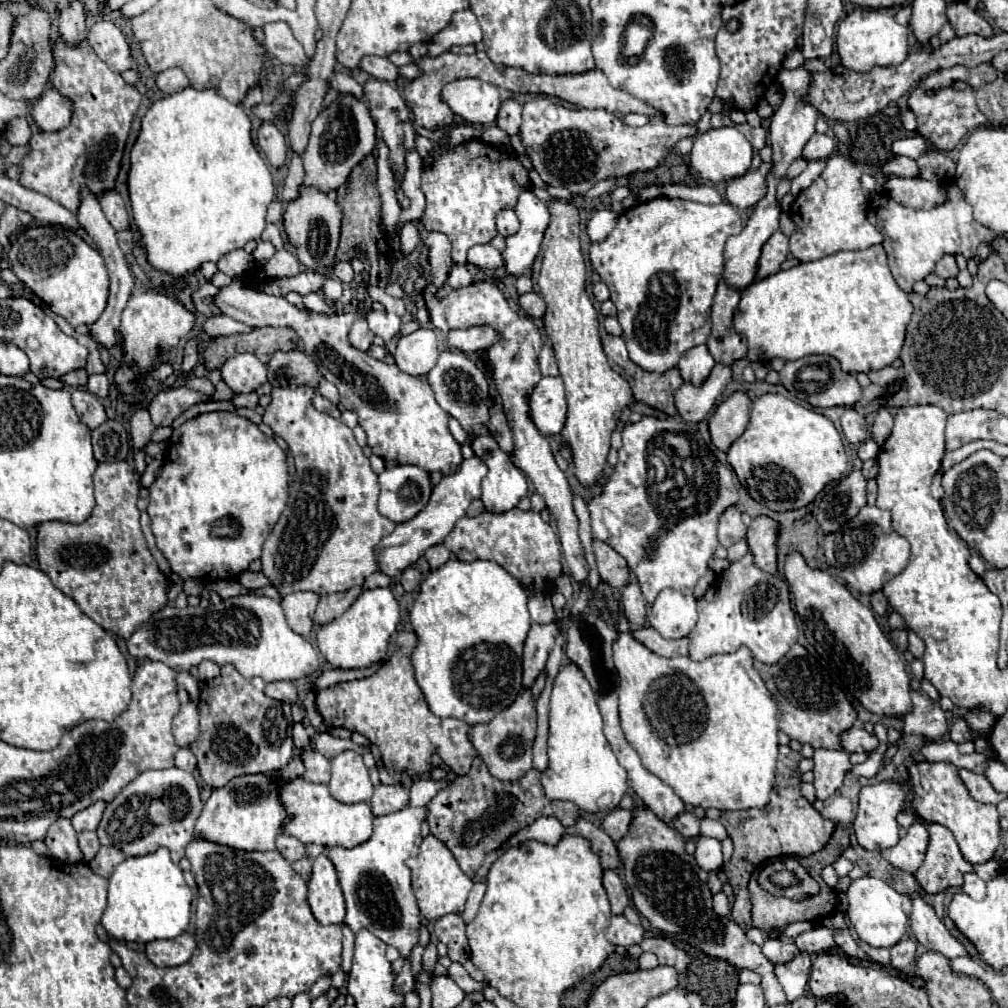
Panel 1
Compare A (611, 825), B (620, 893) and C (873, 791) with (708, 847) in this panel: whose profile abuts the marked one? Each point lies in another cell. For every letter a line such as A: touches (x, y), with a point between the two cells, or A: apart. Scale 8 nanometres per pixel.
A: apart
B: apart
C: apart

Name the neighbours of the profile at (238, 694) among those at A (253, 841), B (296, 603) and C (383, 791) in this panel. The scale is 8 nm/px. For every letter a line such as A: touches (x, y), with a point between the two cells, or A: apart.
A: touches (253, 773)
B: apart
C: apart

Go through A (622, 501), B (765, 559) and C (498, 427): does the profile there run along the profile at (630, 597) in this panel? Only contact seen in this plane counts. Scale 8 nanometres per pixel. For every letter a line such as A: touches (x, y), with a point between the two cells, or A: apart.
A: touches (642, 594)
B: apart
C: apart

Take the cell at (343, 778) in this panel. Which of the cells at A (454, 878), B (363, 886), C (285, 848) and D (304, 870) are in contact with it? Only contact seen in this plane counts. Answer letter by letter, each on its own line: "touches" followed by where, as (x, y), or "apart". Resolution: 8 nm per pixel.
A: apart
B: apart
C: apart
D: apart

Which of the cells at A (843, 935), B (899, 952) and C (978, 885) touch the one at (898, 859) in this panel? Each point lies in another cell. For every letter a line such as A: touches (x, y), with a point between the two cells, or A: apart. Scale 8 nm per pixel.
A: apart
B: apart
C: apart

